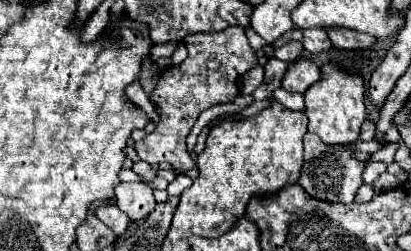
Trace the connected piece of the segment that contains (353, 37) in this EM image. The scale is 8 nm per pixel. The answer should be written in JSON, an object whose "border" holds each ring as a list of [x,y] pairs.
{"border":[[[329,28],[327,30],[331,42],[335,48],[345,48],[345,50],[361,50],[361,48],[371,48],[377,44],[375,36],[347,30],[347,28]]]}

